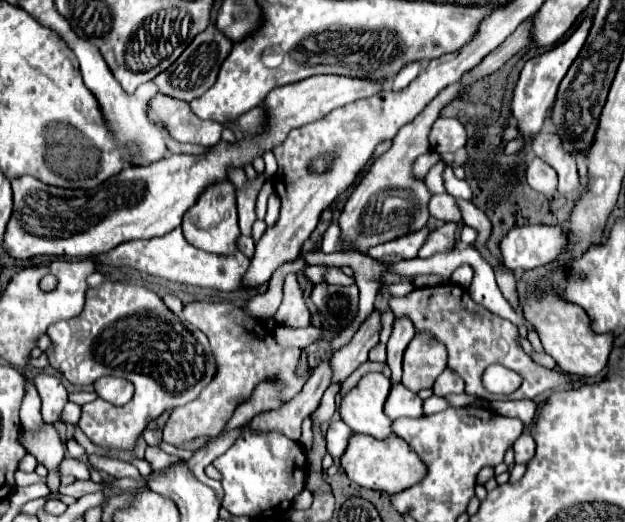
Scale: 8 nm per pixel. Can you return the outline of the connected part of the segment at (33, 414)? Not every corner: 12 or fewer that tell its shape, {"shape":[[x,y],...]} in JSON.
{"shape":[[26,379],[20,407],[22,429],[38,431],[42,421],[40,395]]}

